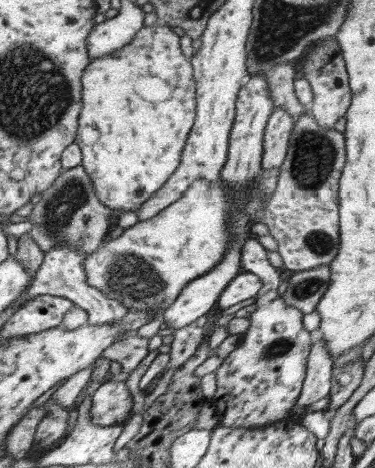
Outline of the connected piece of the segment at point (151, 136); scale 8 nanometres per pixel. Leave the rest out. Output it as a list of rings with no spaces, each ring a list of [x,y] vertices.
[[[158,22],[152,26],[142,25],[140,30],[137,30],[134,38],[125,47],[119,48],[106,56],[92,59],[82,73],[81,85],[82,108],[79,114],[77,135],[75,136],[75,143],[81,148],[81,166],[86,170],[86,174],[90,176],[92,186],[94,186],[94,194],[102,202],[102,205],[114,209],[114,215],[117,216],[120,216],[123,212],[128,212],[128,210],[136,212],[144,202],[148,201],[148,198],[152,198],[166,184],[168,178],[177,170],[180,165],[181,154],[186,144],[186,139],[189,137],[190,129],[194,124],[197,105],[196,85],[193,79],[191,61],[186,58],[181,49],[181,38],[168,25],[164,25],[162,22]]]

